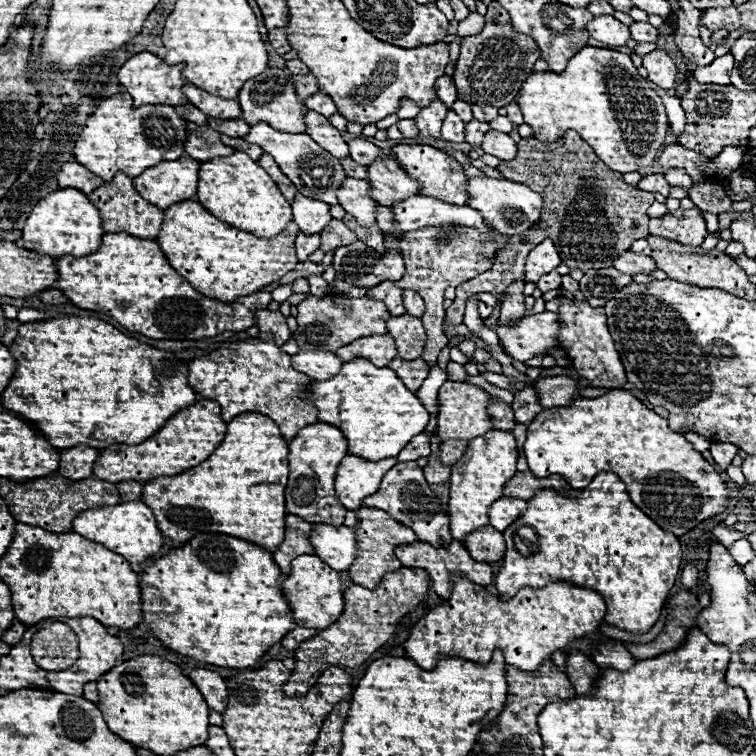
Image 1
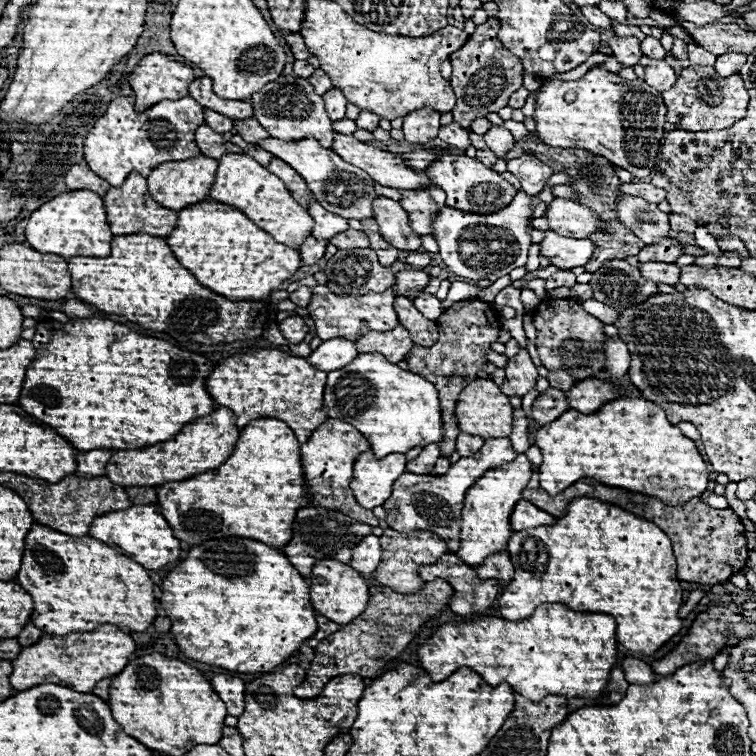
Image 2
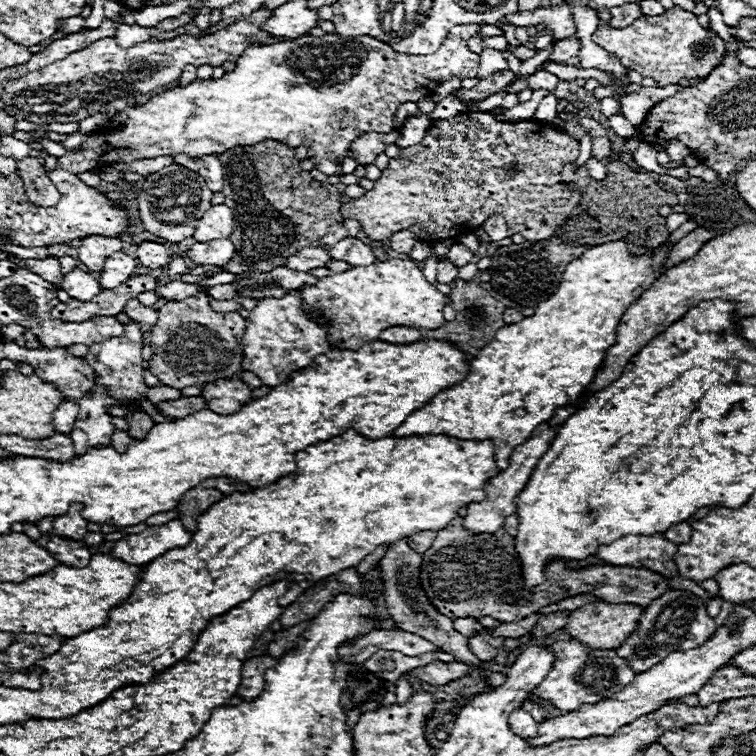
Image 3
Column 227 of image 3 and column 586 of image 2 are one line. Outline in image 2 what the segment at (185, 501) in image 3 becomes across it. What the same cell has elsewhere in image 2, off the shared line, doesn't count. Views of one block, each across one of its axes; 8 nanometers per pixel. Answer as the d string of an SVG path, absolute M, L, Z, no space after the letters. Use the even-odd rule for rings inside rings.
M588 478L572 484L570 488L566 488L562 494L558 494L554 498L548 496L542 488L538 488L538 490L526 488L522 496L556 518L566 516L566 510L574 498L590 496L590 498L596 498L600 502L614 504L626 512L632 512L634 516L638 516L642 520L654 522L672 540L674 556L678 562L678 578L686 580L686 582L696 582L696 584L704 584L704 586L722 584L722 582L730 580L730 576L738 574L748 562L748 546L746 546L746 538L744 538L742 520L730 508L726 508L726 510L710 508L700 496L688 500L686 504L668 506L660 498L652 498L652 496L640 494L640 492L630 492L624 488L606 486L606 484L600 484L596 480L588 480Z

